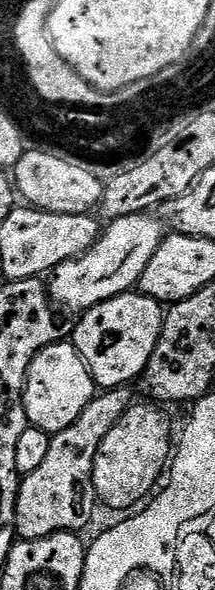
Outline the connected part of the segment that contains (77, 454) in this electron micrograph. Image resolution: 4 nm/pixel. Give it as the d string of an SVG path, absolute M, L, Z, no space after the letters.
M117 388L97 393L86 412L70 428L51 435L52 443L46 461L38 472L23 475L16 501L16 533L21 539L45 538L51 534L84 532L92 522L92 513L98 507L96 489L92 479L92 461L96 458L106 432L133 405L131 389Z

